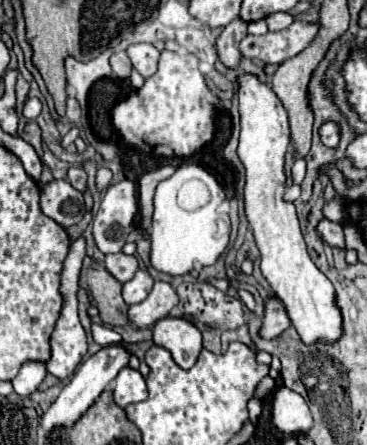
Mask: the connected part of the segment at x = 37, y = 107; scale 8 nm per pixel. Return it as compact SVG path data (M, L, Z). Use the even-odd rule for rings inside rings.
M30 98L23 108L23 116L30 121L35 120L42 111L42 104L37 98Z

